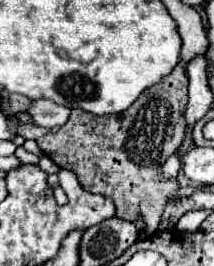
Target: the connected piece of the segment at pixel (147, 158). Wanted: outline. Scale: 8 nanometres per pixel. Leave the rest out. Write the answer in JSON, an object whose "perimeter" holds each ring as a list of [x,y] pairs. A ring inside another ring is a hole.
{"perimeter":[[[177,65],[163,81],[145,89],[125,113],[93,115],[75,107],[67,123],[57,133],[39,137],[37,145],[59,167],[75,171],[87,191],[113,199],[119,219],[137,221],[137,217],[143,217],[145,229],[151,235],[157,231],[171,193],[179,189],[177,179],[161,177],[161,165],[185,139],[185,109],[187,75]]]}

